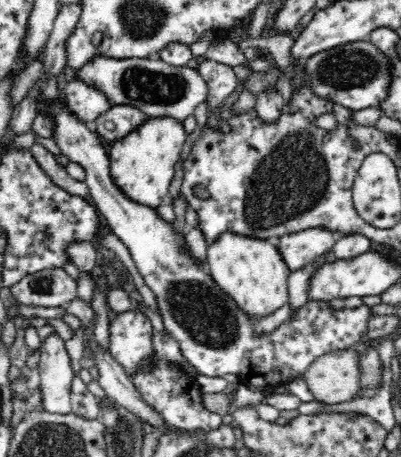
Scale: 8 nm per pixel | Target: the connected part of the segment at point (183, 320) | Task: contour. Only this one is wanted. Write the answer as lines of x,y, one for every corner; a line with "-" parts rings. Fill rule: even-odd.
40,91
36,99
36,115
43,114
52,120
54,134
50,138
56,142
62,155
86,171
85,183
90,188
95,209
104,215
110,231
126,245
138,272
156,294
165,329
169,329
171,336
180,344
183,356
199,374
222,377
226,373
236,373
239,383
271,392
296,377
304,377
304,371
318,357
336,350
347,350
362,341
368,329
370,308
363,304
331,311
328,302
324,301
306,302
278,329
261,336
254,334
252,327
256,321
218,287
208,268
196,265
191,254
180,253
180,245
185,240
176,236
172,224
164,222
156,210
124,197
112,182
109,155
94,128
78,119
61,93
51,101
42,99
41,94

